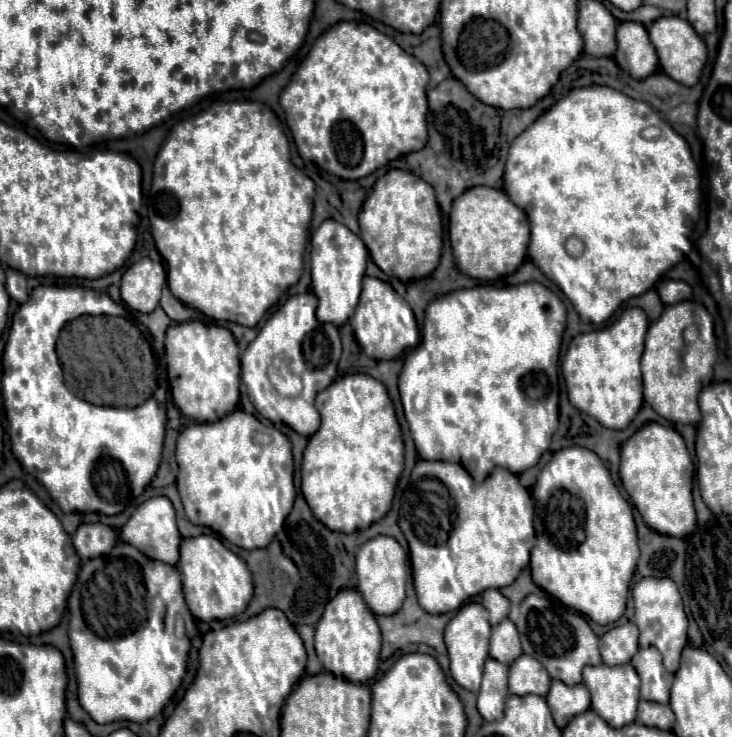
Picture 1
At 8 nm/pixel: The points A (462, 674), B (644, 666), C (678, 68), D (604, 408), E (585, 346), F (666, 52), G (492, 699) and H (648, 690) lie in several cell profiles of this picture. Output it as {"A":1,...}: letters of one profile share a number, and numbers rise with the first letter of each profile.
{"A":1,"B":2,"C":3,"D":4,"E":4,"F":3,"G":5,"H":2}

